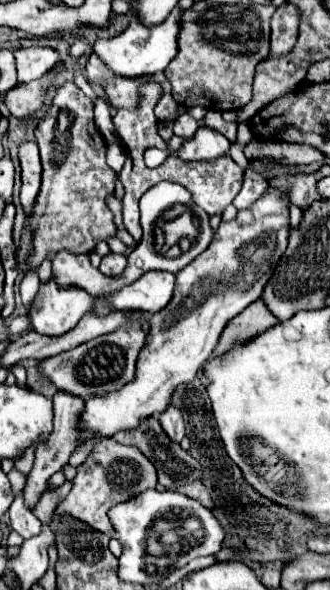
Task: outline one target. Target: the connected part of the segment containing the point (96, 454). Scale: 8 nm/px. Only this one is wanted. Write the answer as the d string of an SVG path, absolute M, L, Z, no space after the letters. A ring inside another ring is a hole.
M114 438L102 440L94 446L90 456L78 466L78 474L74 478L70 494L56 508L58 514L70 514L104 534L114 534L112 522L108 520L108 510L118 502L126 502L148 488L156 488L156 468L154 464L140 454L134 446L118 444Z

